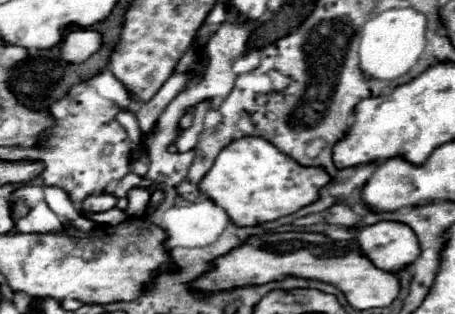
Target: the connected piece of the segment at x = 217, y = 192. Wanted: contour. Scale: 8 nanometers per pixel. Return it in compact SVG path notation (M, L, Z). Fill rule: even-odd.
M242 136L238 140L232 140L228 146L222 148L218 154L214 166L208 170L208 174L200 182L200 192L208 196L214 204L224 208L224 212L230 216L230 220L236 226L256 226L262 222L270 222L288 214L294 214L302 206L308 206L318 200L320 190L330 182L330 176L324 170L318 168L304 168L298 166L294 160L286 158L280 150L274 150L274 144L258 138L258 136Z

